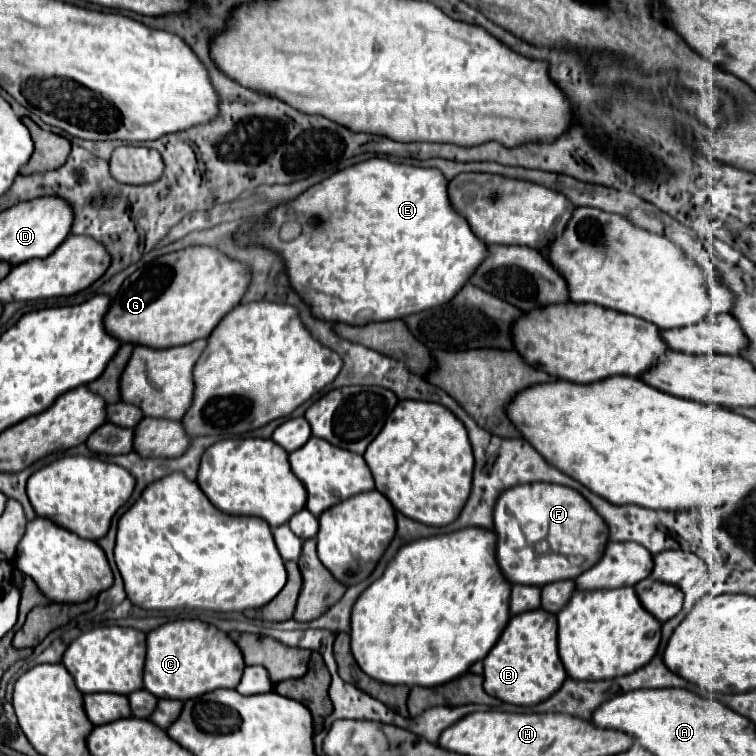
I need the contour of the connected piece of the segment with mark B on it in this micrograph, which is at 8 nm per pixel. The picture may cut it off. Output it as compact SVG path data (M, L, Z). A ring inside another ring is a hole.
M536 609L514 615L498 643L484 659L484 691L512 705L536 705L554 695L566 679L566 669L558 657L556 615Z

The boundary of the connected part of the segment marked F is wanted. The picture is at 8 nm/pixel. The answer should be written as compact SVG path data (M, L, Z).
M526 483L504 491L494 509L494 529L498 533L498 565L510 583L520 585L548 585L560 579L576 579L594 567L604 555L608 543L608 527L594 507L578 493L564 485L552 483Z

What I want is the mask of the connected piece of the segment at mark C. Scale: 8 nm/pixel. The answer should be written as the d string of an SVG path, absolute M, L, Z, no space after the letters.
M198 619L172 621L148 633L144 689L160 699L188 701L220 687L234 689L244 667L242 651L224 631Z

